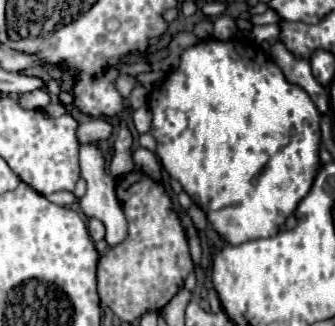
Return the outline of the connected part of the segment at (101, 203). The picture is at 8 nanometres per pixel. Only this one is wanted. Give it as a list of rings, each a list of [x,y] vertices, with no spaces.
[[[93,142],[81,144],[79,164],[81,164],[81,176],[87,182],[87,194],[79,200],[79,208],[83,210],[85,216],[99,218],[105,224],[105,228],[107,228],[105,240],[107,240],[109,246],[115,246],[115,244],[119,244],[127,236],[127,220],[125,220],[125,214],[123,214],[121,204],[117,200],[117,194],[115,194],[115,178],[107,176],[107,172],[105,172],[103,150],[97,144],[93,144]]]

